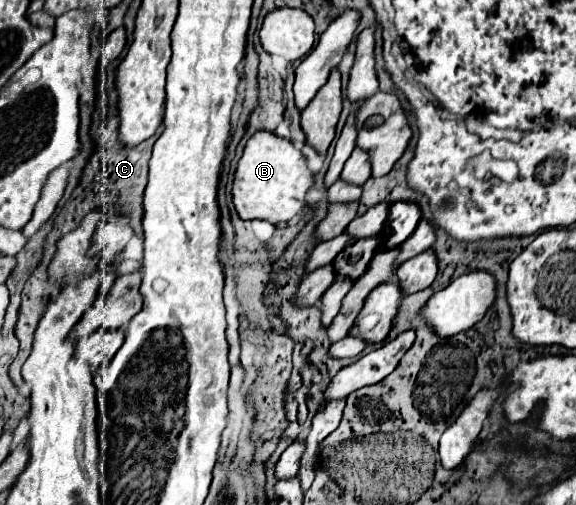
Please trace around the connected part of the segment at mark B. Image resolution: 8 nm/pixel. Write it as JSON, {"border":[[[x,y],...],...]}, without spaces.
{"border":[[[259,131],[247,141],[243,157],[239,159],[233,183],[233,203],[241,219],[265,219],[273,225],[289,223],[293,217],[301,215],[305,195],[311,185],[313,175],[303,153],[295,149],[291,141],[267,131]]]}

